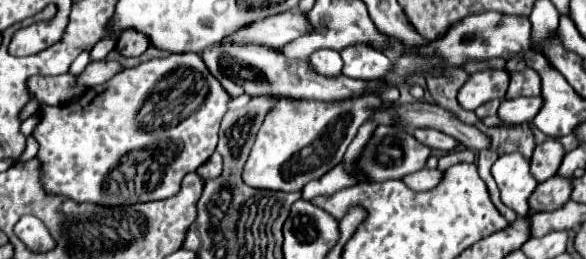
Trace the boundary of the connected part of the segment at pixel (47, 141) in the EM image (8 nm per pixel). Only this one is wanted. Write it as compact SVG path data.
M184 52L166 58L152 58L134 68L126 68L106 82L106 90L90 88L74 104L42 106L44 118L34 136L40 142L44 188L68 196L76 202L96 202L104 206L126 206L136 202L172 198L188 172L212 156L218 144L222 116L228 112L230 94L208 72L200 54Z

